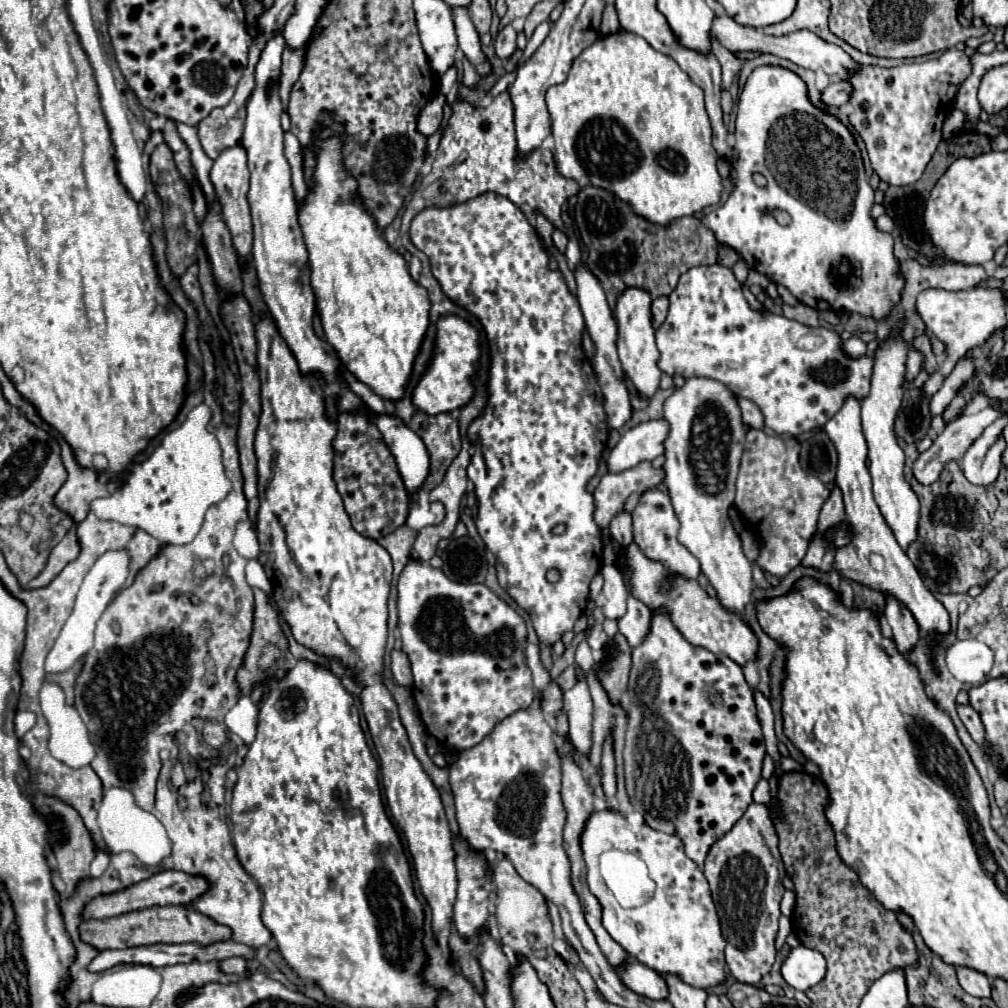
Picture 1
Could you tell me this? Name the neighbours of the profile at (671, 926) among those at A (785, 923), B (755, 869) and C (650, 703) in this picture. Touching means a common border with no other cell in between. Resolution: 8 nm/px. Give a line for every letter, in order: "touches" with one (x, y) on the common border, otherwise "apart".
A: apart
B: touches (719, 920)
C: touches (681, 841)

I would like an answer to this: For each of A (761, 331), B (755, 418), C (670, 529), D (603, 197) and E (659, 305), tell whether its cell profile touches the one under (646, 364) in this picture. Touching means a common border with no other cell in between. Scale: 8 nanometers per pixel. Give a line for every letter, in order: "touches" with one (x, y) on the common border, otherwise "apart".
A: touches (658, 353)
B: apart
C: apart
D: touches (629, 288)
E: touches (650, 316)

